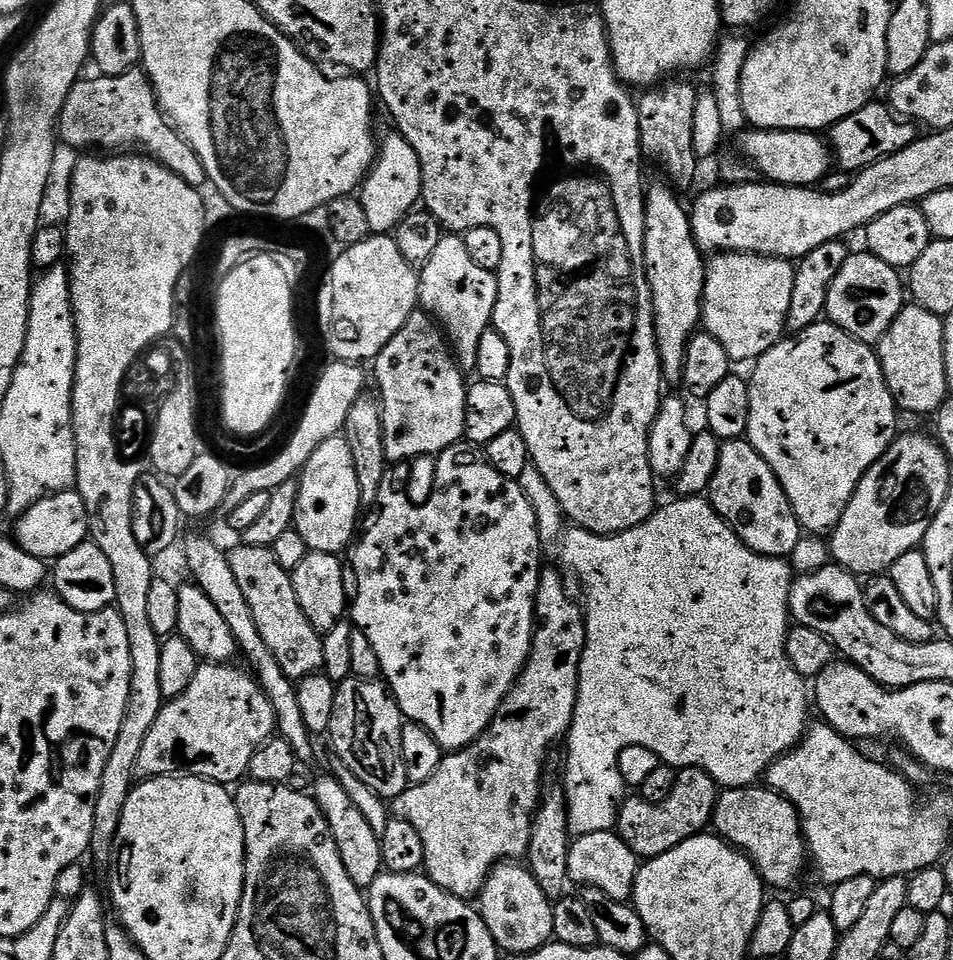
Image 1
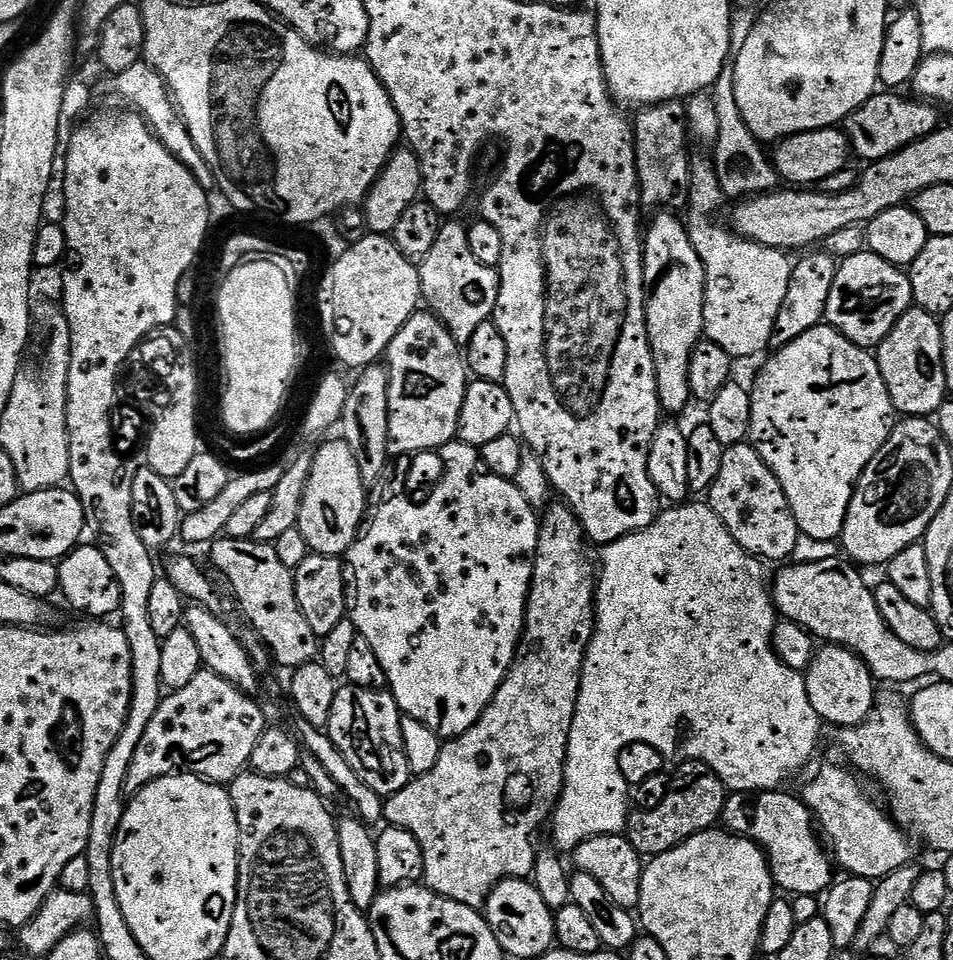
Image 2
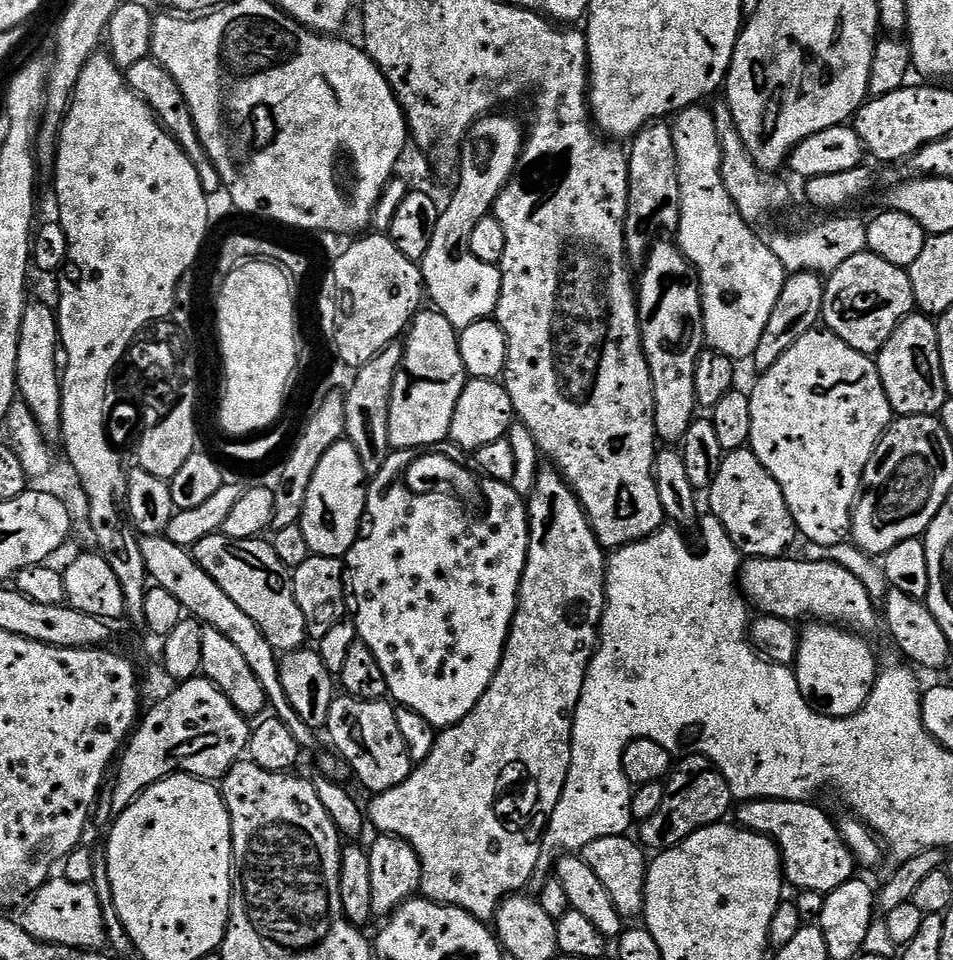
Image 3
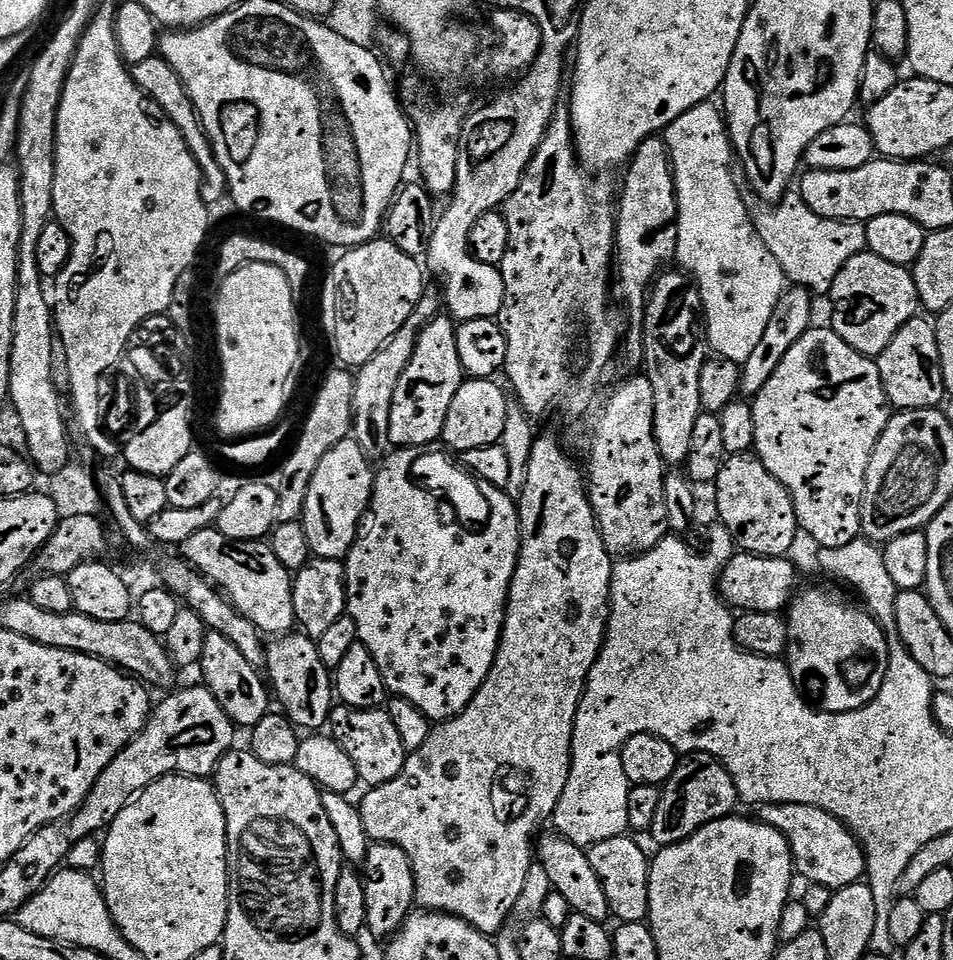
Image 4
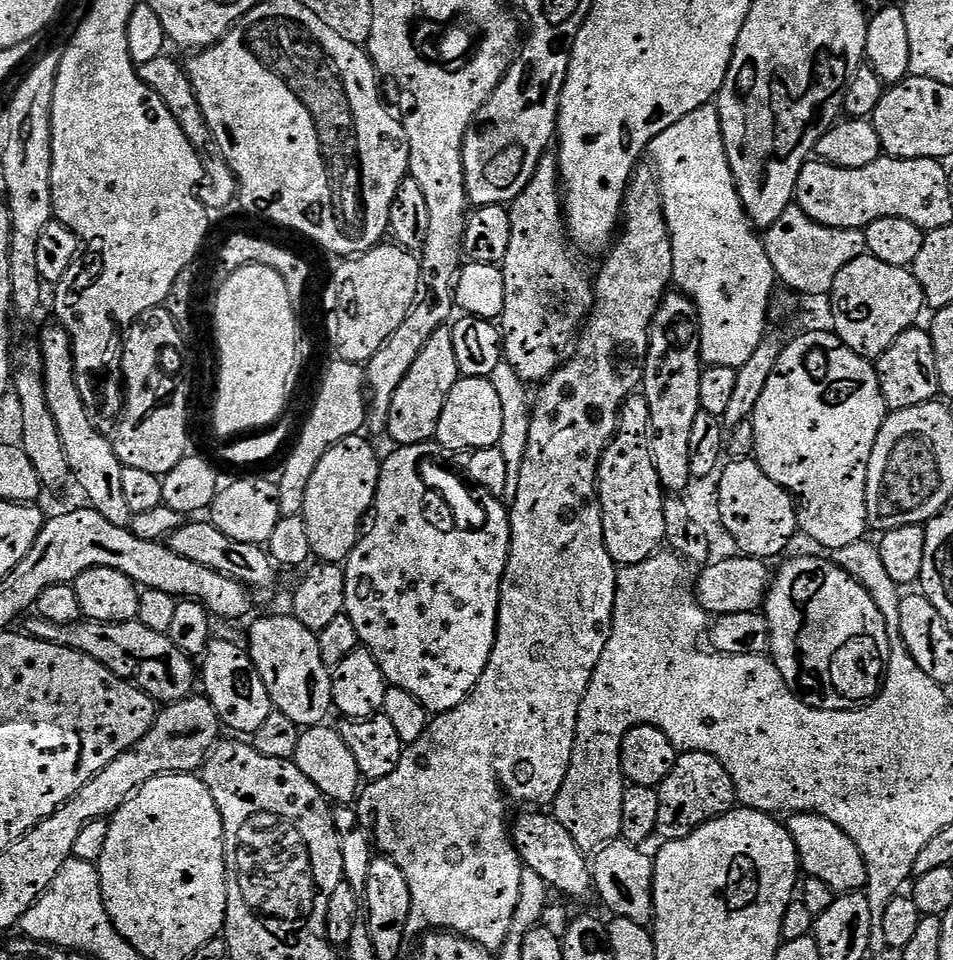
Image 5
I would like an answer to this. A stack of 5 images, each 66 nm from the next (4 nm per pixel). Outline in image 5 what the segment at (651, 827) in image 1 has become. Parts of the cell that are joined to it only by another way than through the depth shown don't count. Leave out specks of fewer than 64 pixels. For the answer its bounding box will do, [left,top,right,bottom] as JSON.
[656,752,737,841]

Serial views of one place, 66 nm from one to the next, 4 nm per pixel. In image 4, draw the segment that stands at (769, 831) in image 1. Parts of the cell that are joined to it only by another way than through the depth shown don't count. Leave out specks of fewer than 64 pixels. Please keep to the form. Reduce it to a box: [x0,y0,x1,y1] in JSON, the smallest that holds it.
[759,804,868,889]

